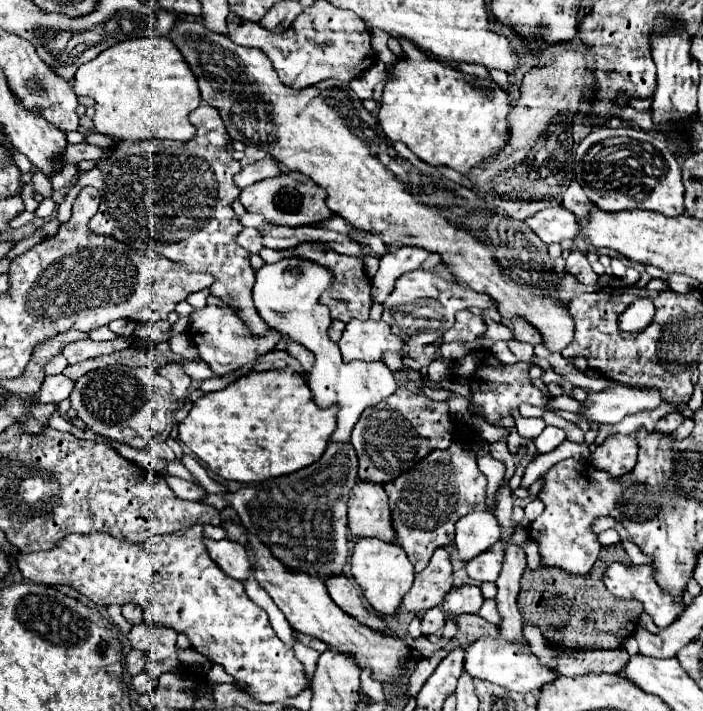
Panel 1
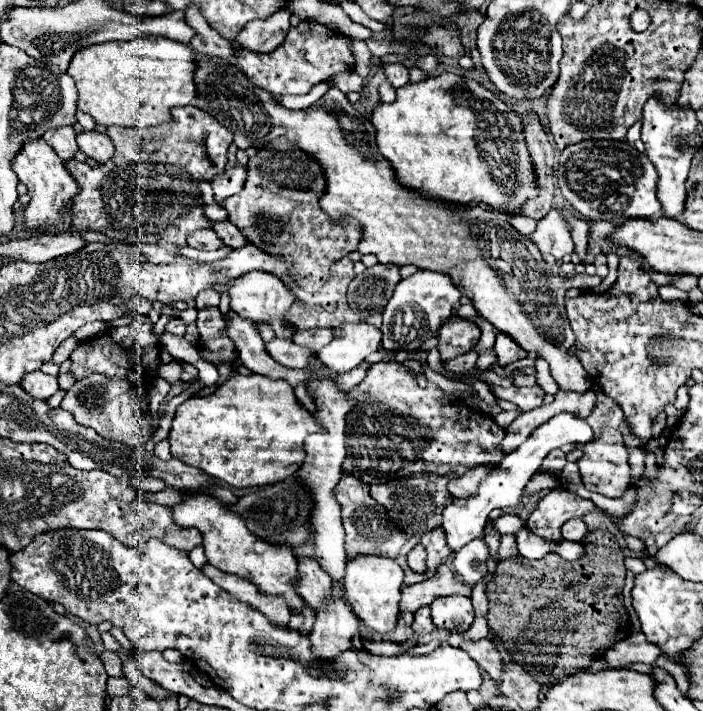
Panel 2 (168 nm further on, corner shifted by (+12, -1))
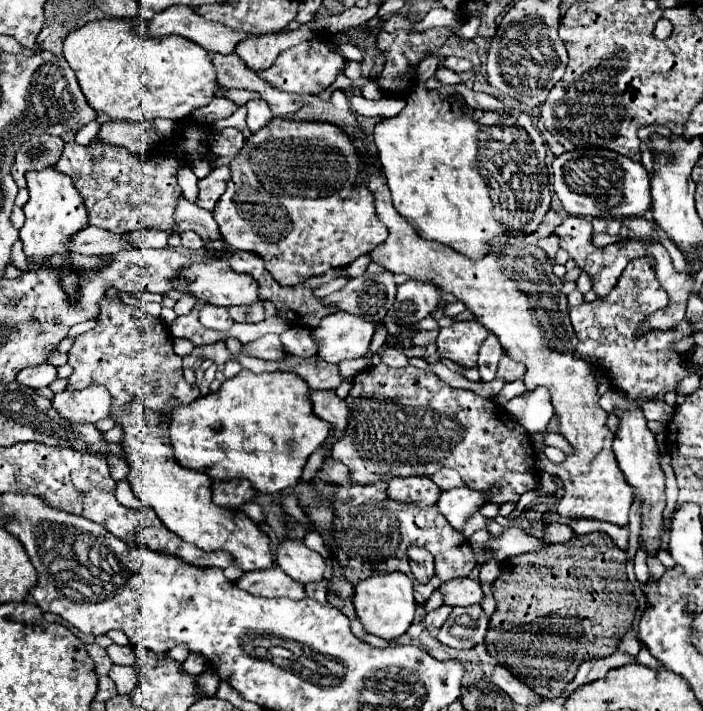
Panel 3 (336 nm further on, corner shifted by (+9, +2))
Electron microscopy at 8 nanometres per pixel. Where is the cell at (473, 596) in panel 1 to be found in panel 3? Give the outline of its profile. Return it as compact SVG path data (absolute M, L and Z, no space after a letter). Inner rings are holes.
M481 605L453 607L451 615L439 629L437 639L453 649L473 649L475 645L483 643L487 629L489 617Z

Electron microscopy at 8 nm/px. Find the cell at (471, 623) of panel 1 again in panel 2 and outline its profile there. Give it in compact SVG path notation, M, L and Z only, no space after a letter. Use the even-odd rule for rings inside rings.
M486 636L486 638L480 638L480 640L470 640L470 638L464 638L460 648L464 648L496 682L500 678L500 670L502 670L502 660L492 644L492 638Z

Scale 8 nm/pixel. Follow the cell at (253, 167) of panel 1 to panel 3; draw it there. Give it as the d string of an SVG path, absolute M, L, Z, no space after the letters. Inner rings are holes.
M215 167L205 179L199 179L199 195L197 195L197 205L201 209L213 211L215 203L219 201L219 197L225 191L227 181L231 179L231 171L229 167Z

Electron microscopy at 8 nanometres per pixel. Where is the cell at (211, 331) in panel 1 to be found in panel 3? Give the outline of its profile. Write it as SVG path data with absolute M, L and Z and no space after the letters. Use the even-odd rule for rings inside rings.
M205 305L199 313L199 321L209 329L219 329L219 331L229 329L235 323L225 307L215 307L215 305Z

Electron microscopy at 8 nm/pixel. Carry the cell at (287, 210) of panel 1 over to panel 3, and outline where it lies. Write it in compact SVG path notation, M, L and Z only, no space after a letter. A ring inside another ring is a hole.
M275 117L263 129L259 129L249 139L245 139L243 149L239 151L239 155L229 165L231 181L227 183L227 191L221 195L221 199L217 201L217 205L213 209L213 217L215 217L217 225L219 225L221 237L235 251L251 251L251 253L263 257L263 261L267 265L267 271L273 275L275 281L279 281L279 285L297 285L297 283L303 283L305 279L309 279L313 275L319 275L319 273L323 273L327 269L347 267L357 257L371 253L377 245L381 245L387 239L387 227L377 219L375 197L367 189L367 181L361 179L361 167L363 167L363 161L359 157L359 149L351 141L351 137L347 137L347 133L343 133L343 129L335 129L333 125L327 125L325 121L323 123L321 121L291 121L287 117ZM319 185L321 185L321 215L319 215L319 201L317 201L319 199Z

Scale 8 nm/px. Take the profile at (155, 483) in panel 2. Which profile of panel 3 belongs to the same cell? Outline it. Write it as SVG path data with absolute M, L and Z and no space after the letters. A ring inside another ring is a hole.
M107 457L107 463L109 463L109 469L111 469L111 477L115 481L121 481L127 477L129 473L129 465L123 461L123 459L117 459L117 457Z

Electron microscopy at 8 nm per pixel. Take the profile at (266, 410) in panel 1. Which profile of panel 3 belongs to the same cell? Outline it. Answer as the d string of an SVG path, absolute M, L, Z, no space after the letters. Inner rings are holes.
M241 371L237 377L233 379L227 379L221 389L217 393L209 393L205 397L199 397L197 401L189 403L189 405L179 405L171 411L171 423L169 423L169 439L171 439L171 445L173 445L173 451L175 451L175 457L177 461L187 467L187 469L195 469L195 471L201 471L201 473L207 473L211 479L215 481L229 481L229 479L247 479L255 485L257 491L261 493L277 493L277 491L283 491L287 487L293 487L297 485L299 481L299 475L303 471L303 465L305 461L309 459L311 453L315 453L321 443L327 439L329 435L329 425L325 421L321 421L319 417L313 415L313 409L311 409L311 401L309 401L309 385L303 377L299 377L297 373L281 373L281 371L275 371L275 373L261 373L261 375L255 375L251 371Z

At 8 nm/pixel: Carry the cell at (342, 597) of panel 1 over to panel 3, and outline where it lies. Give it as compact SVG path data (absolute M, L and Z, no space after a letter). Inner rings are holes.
M299 539L283 541L275 551L275 563L295 581L309 583L323 577L323 557Z

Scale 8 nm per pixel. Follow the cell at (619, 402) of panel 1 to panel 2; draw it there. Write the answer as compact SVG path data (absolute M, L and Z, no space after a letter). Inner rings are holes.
M560 412L556 414L554 418L550 418L546 424L542 424L540 428L536 428L528 440L524 444L520 444L516 450L512 450L510 454L504 456L504 460L500 462L500 466L482 480L480 488L478 488L478 494L472 496L472 498L466 498L466 500L454 500L452 504L448 504L442 512L444 516L444 522L442 522L442 528L446 532L446 540L448 540L448 546L452 552L458 552L462 550L468 542L476 540L476 538L482 538L484 536L484 524L488 520L488 514L494 510L494 508L507 508L517 506L526 490L526 484L530 480L532 474L536 474L536 470L540 470L542 466L542 458L554 450L554 448L562 448L566 444L572 444L572 442L590 442L592 440L592 428L588 426L588 422L572 412Z

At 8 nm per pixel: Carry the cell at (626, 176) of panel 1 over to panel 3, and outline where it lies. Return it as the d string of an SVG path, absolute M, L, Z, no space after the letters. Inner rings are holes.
M575 149L553 161L553 189L569 215L625 219L651 209L651 177L641 163L609 149Z

